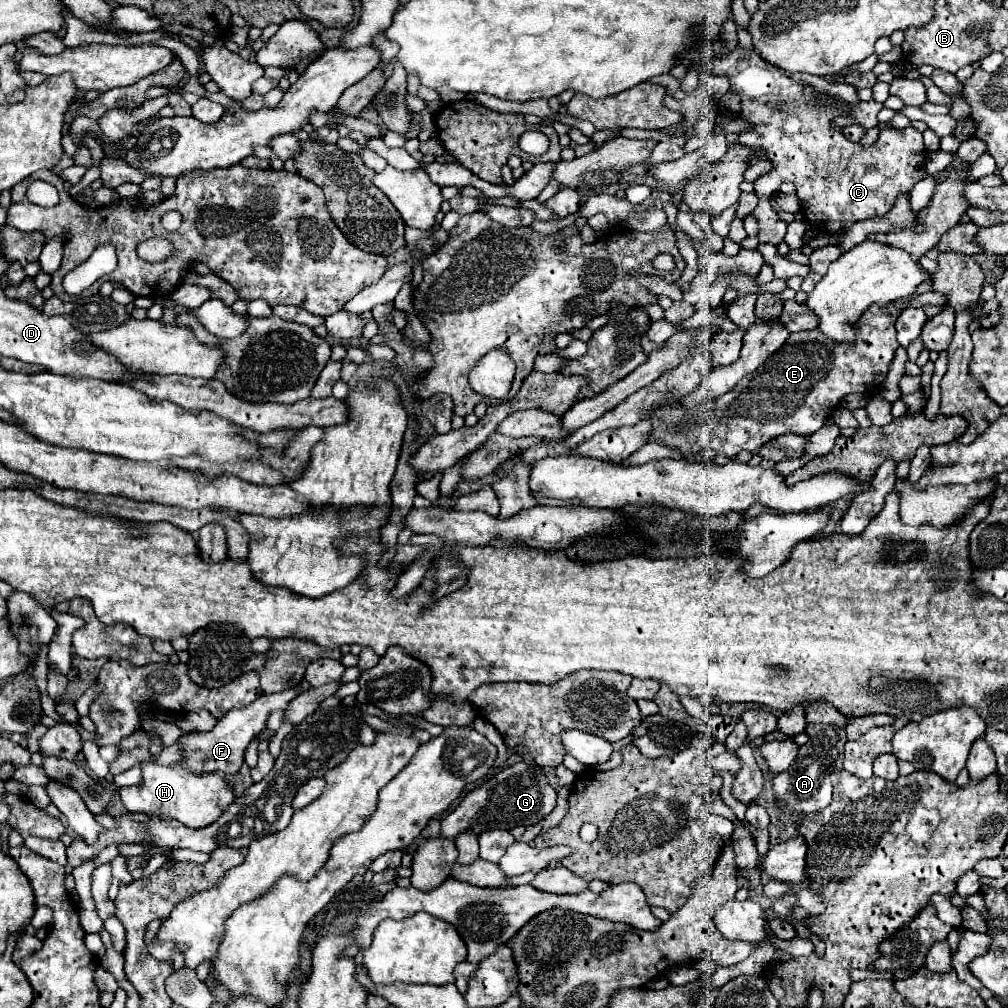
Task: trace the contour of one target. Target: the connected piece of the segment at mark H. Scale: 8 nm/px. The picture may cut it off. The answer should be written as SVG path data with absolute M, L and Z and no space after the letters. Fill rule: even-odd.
M143 762L141 764L143 772L143 784L127 790L119 790L121 802L129 812L139 812L155 818L173 818L179 820L181 824L189 828L203 828L221 816L227 804L233 802L235 794L233 790L225 784L223 776L213 772L213 774L193 774L189 772L181 762L161 766L157 762Z

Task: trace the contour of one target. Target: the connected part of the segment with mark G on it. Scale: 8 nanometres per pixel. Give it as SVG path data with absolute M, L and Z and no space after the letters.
M517 762L501 770L491 780L483 782L475 790L471 790L459 802L459 806L441 820L441 836L455 840L459 834L467 830L479 836L481 832L493 830L493 828L511 830L515 826L533 826L541 822L555 808L555 800L557 800L557 792L547 782L541 768L537 764Z

